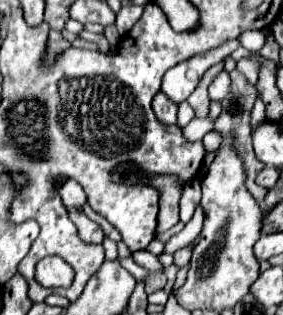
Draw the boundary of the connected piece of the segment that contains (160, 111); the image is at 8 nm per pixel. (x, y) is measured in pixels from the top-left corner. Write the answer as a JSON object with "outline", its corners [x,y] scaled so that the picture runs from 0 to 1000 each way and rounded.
{"outline":[[[576,292],[541,311],[541,349],[576,394],[625,394],[625,330],[604,324]]]}

